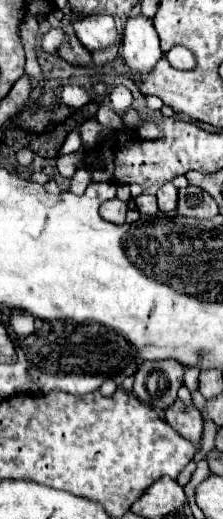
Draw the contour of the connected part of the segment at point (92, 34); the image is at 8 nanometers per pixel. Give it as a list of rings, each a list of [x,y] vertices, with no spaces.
[[[74,16],[72,26],[74,26],[74,32],[80,38],[80,42],[90,52],[108,48],[114,44],[116,26],[114,26],[112,16],[84,16],[84,20],[80,20],[80,16]]]

